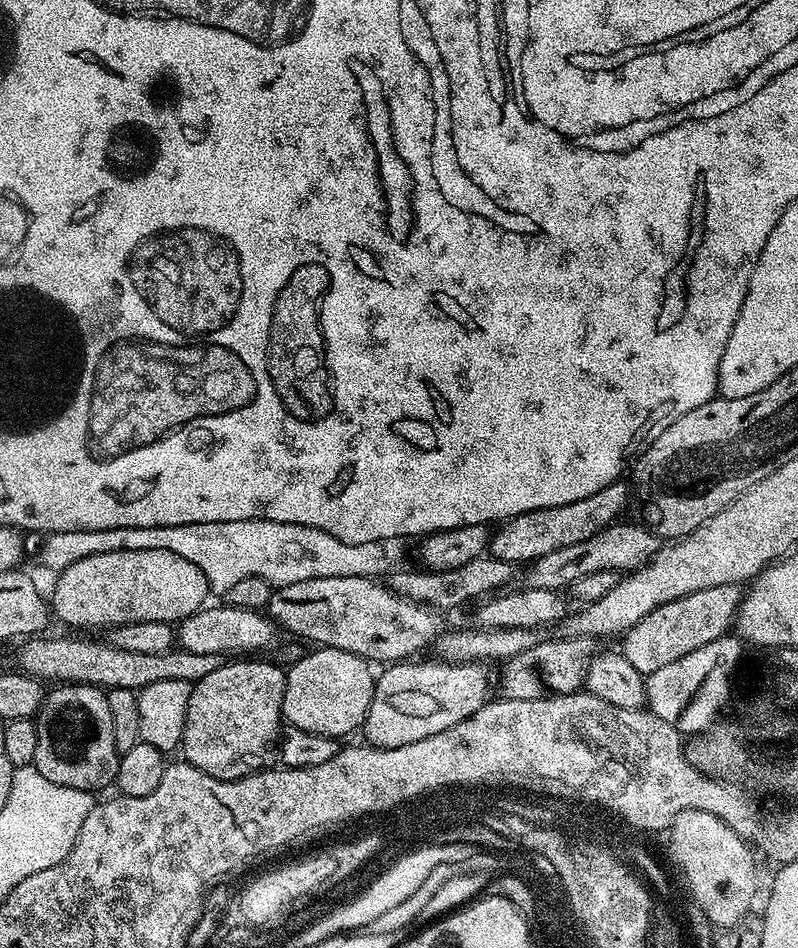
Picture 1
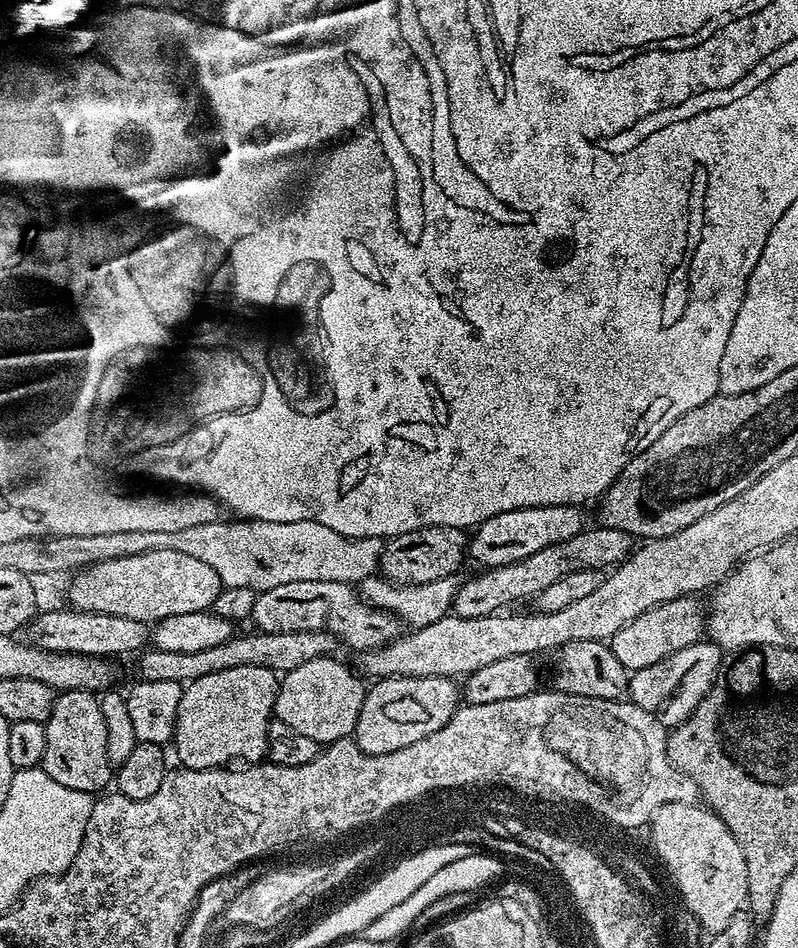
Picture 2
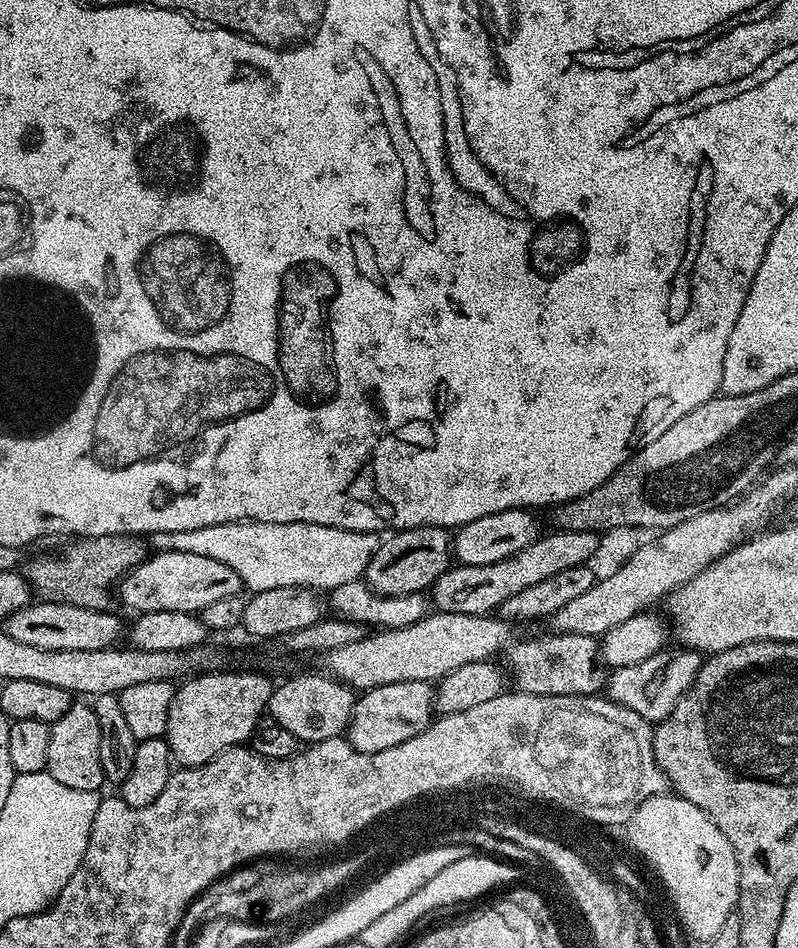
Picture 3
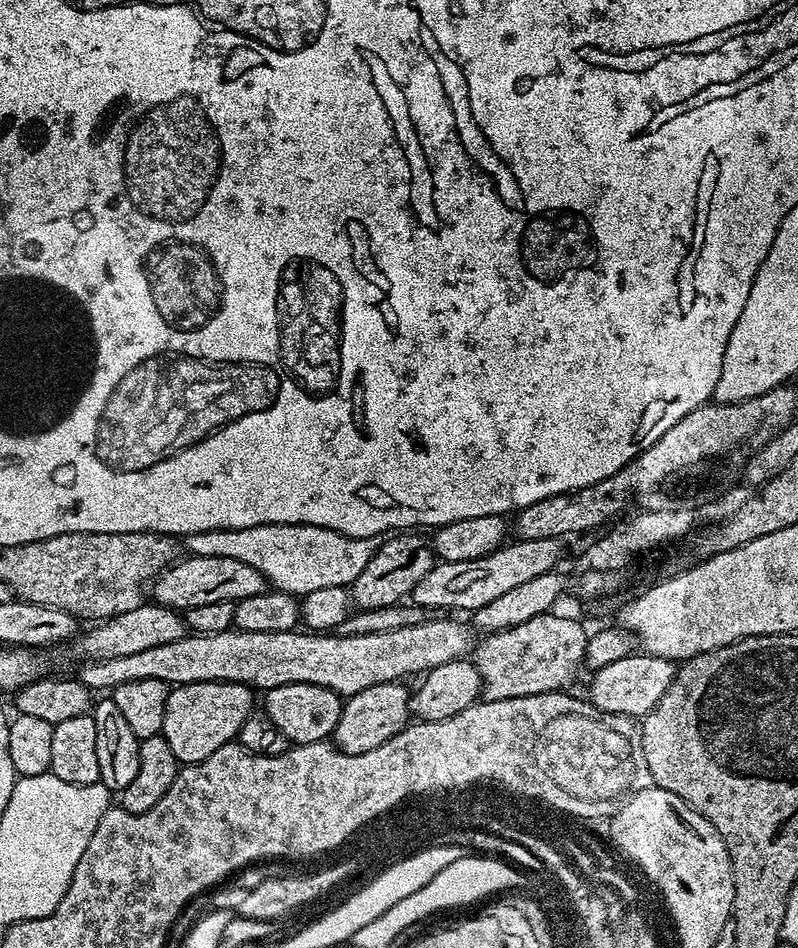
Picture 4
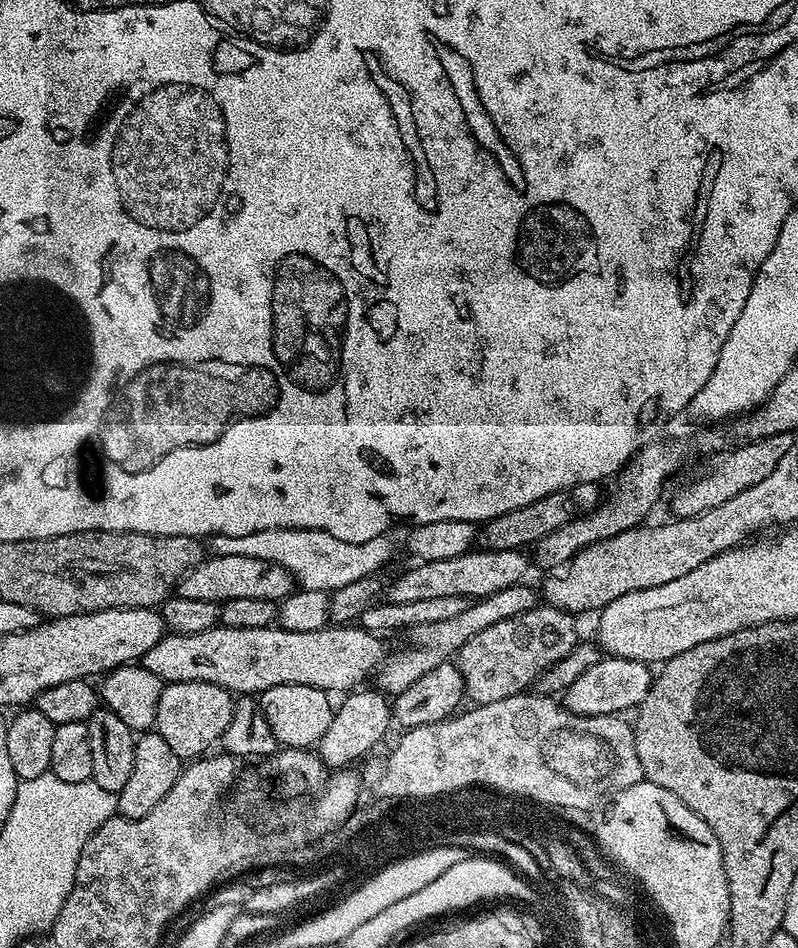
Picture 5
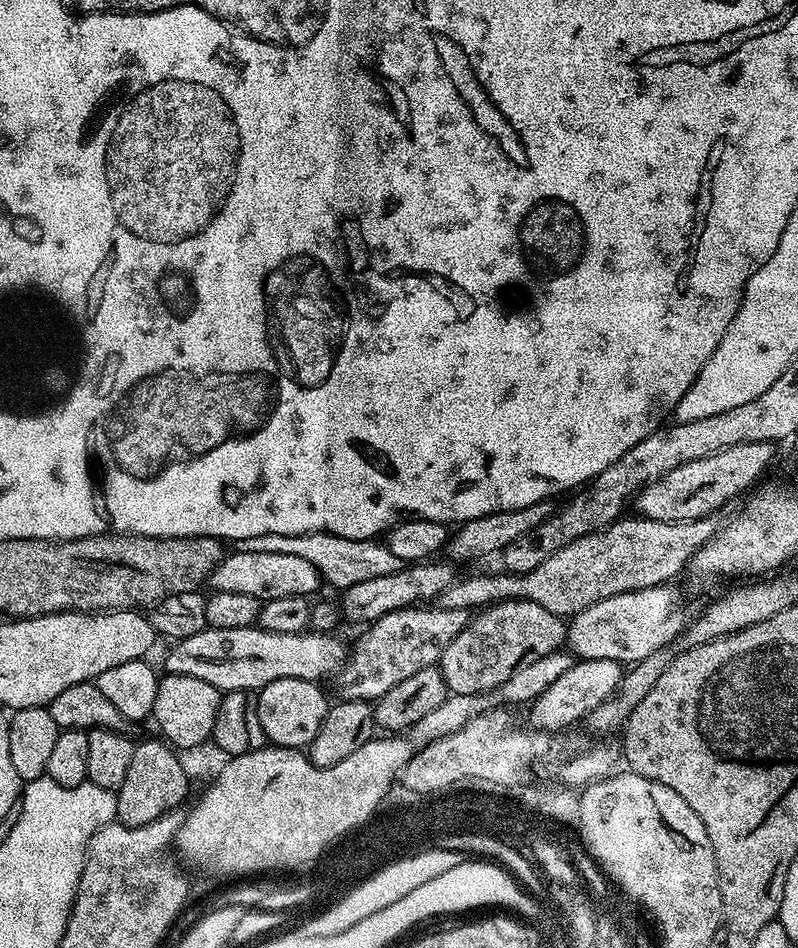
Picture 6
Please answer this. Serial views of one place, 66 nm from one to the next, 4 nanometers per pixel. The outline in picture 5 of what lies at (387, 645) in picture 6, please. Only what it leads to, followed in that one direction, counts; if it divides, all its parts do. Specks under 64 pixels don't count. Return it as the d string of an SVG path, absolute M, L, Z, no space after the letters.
M521 582L514 586L506 586L506 590L498 590L489 596L481 596L475 602L469 603L462 614L449 618L446 622L430 622L426 626L418 626L407 633L408 647L387 657L375 673L375 687L389 697L402 694L410 682L418 682L422 674L430 674L440 664L447 664L459 652L460 647L474 634L486 630L486 626L494 626L494 622L502 622L504 618L514 618L526 614L526 610L537 607L538 592L528 585L528 582Z

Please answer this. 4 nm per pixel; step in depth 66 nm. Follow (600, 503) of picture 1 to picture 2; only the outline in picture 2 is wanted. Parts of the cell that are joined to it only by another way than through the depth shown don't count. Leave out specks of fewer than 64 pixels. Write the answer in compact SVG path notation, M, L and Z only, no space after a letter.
M575 504L530 506L522 510L506 510L506 514L486 518L486 522L476 525L468 541L471 563L480 564L476 566L485 569L510 566L510 562L522 562L522 558L530 558L530 554L546 550L546 546L554 546L583 532L586 527L584 511L583 507Z

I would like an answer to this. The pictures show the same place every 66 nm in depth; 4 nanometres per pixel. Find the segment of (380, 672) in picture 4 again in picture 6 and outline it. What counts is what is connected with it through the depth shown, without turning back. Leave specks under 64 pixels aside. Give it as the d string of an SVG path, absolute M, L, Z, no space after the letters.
M253 626L239 628L238 630L222 630L221 628L203 628L198 634L190 634L190 638L182 638L171 645L172 648L164 656L163 671L170 676L189 676L202 678L202 682L210 682L221 692L246 690L256 692L265 688L270 682L278 682L278 678L302 678L324 682L324 679L335 677L336 673L344 667L348 659L349 649L339 640L339 635L325 634L305 630L298 634L274 634L265 628Z

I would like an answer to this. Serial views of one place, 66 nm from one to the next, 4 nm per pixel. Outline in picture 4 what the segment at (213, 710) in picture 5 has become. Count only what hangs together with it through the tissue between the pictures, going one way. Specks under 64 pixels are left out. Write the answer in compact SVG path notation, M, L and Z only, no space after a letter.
M194 682L178 684L169 691L166 698L166 718L162 718L162 735L170 742L174 758L181 765L197 764L214 750L233 743L242 730L242 722L254 710L252 704L253 689L245 684L230 682Z

